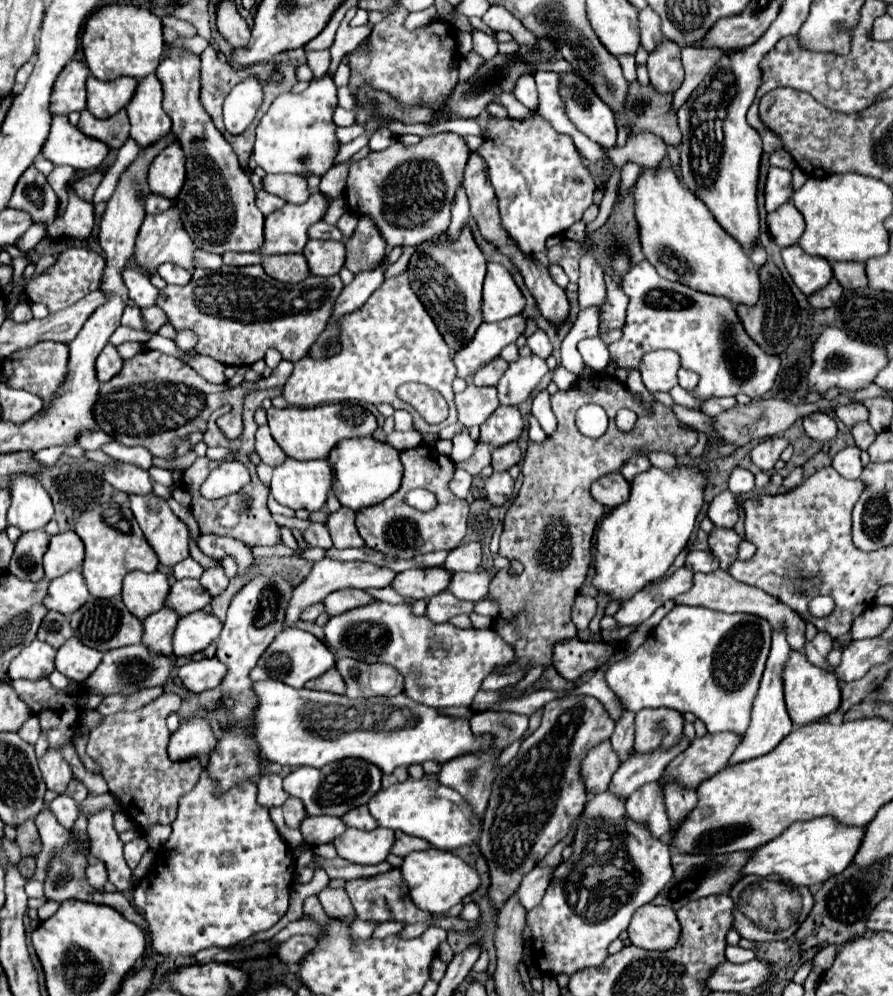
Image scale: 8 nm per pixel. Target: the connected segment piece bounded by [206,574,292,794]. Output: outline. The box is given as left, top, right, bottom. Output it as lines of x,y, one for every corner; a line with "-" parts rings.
258,574
234,596
228,608
228,616
216,650
216,658
228,668
224,682
220,684
218,698
218,704
224,704
224,708
228,708
228,732
220,734
218,744
208,756
206,766
208,776
212,776
212,780
216,782
216,794
220,794
220,790
228,792
236,784
252,782
254,776
262,776
266,772
264,760
260,758
256,748
252,748
252,736
248,736
248,720
252,720
252,712
256,708
256,694
252,692
254,682
250,680
250,670
256,666
258,658
270,646
276,634
282,630
282,620
290,596
292,586
282,576

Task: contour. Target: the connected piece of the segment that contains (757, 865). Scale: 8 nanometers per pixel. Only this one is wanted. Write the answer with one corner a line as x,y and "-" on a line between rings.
822,816
808,822
796,822
788,830
784,830
778,838
760,846
750,858
750,862
744,866
742,876
778,874
784,880
788,880
792,886
808,886
808,888
824,884
824,880
844,872
844,868
852,864
864,840
864,832
866,832
866,826
852,828
852,826
840,824
840,820
834,820
834,816

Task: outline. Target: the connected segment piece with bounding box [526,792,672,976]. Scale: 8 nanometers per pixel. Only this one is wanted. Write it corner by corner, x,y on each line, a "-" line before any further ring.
608,792
598,794
584,810
580,818
578,832
574,838
574,854
570,860
556,866
552,882
542,898
542,902
526,914
528,926
532,930
532,960
536,962
542,974
576,974
584,968
598,968
608,952
608,944
628,928
632,914
654,900
654,896
666,886
672,878
670,866
670,846
662,840
656,840
648,834
642,824
636,824
626,818
624,802
616,800

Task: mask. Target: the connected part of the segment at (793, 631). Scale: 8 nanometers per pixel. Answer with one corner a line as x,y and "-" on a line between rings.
716,570
710,574
696,574
694,576
694,586
676,596
674,598
676,604
686,604
686,606
704,606
710,610
720,610
720,612
744,612
744,614
752,614
752,616
764,616
772,628
776,628
776,624
788,624
788,644
792,650
802,650
804,648
804,620
788,606
784,606
784,602
780,602
778,598
766,594
764,590
756,588
756,586
748,586
742,582
736,582
728,572
724,570

